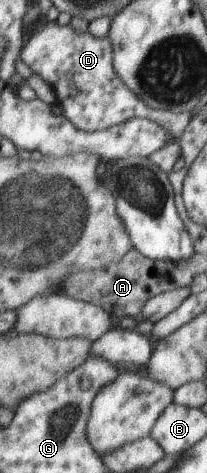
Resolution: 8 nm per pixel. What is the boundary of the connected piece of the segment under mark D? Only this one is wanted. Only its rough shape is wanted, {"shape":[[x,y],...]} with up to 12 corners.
{"shape":[[44,19],[22,61],[78,130],[133,118],[178,143],[189,112],[153,109],[115,71],[108,36]]}

